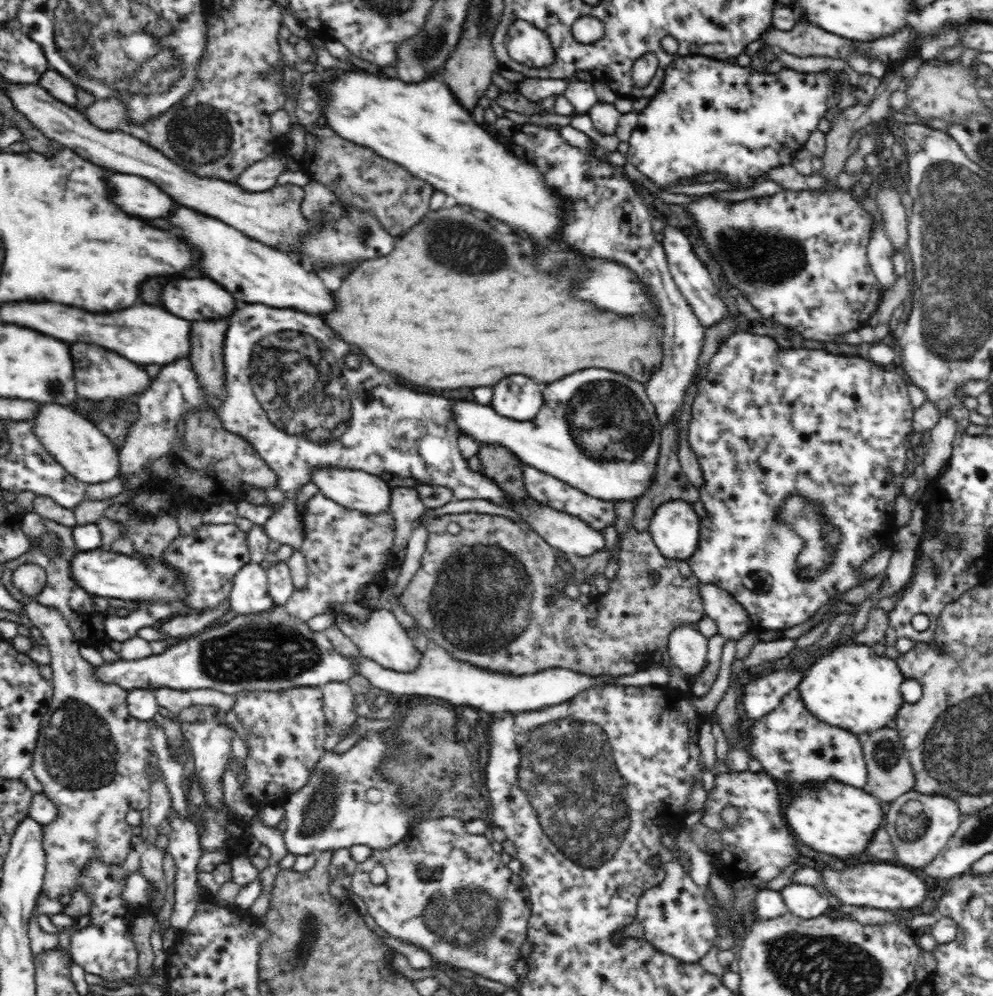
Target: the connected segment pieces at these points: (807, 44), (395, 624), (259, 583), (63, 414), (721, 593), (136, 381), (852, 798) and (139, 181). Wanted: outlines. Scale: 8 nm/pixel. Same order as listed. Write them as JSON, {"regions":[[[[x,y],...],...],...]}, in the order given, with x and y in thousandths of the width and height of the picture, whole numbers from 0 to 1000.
{"regions":[[[[803,21],[800,27],[795,31],[788,31],[777,26],[773,28],[767,36],[765,36],[771,44],[784,47],[788,51],[792,51],[800,56],[806,56],[810,58],[813,56],[836,56],[836,58],[847,58],[852,61],[856,67],[862,72],[874,73],[882,78],[888,79],[890,66],[885,60],[879,60],[871,54],[865,54],[859,46],[860,40],[855,40],[849,36],[838,34],[828,30],[825,26],[819,25],[818,23],[812,23],[812,21]]],[[[377,611],[373,614],[369,624],[363,624],[358,619],[342,614],[338,618],[338,629],[350,642],[352,642],[365,656],[390,673],[413,675],[423,669],[426,655],[421,654],[415,646],[415,641],[398,620],[398,616],[390,611]]],[[[250,564],[244,568],[234,584],[231,606],[238,616],[268,615],[277,610],[277,605],[270,598],[268,571],[261,565]]],[[[44,405],[33,420],[33,435],[44,452],[51,456],[75,480],[87,486],[106,485],[120,475],[120,454],[104,433],[65,407]]],[[[703,584],[710,616],[723,629],[723,637],[731,643],[745,643],[756,634],[752,613],[734,596],[720,586]]],[[[75,345],[70,353],[75,361],[78,399],[94,403],[127,402],[127,400],[143,397],[151,389],[151,378],[144,367],[137,366],[104,347]]],[[[834,783],[830,787],[814,787],[808,791],[794,791],[797,805],[792,810],[792,823],[799,837],[816,851],[827,857],[835,857],[846,863],[852,861],[864,861],[870,857],[872,849],[876,847],[884,831],[889,829],[891,821],[891,809],[882,800],[874,797],[870,792],[848,787],[843,783]]],[[[112,173],[108,182],[115,205],[125,213],[143,219],[169,219],[175,200],[147,179]]]]}

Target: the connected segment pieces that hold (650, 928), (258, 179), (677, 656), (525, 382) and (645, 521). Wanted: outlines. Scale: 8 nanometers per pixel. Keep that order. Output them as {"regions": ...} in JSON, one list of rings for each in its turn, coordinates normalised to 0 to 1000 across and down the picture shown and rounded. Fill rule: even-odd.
{"regions":[[[[678,854],[678,862],[669,869],[669,884],[645,899],[641,908],[641,924],[649,932],[649,942],[667,957],[674,958],[689,967],[703,967],[719,954],[719,946],[725,938],[720,919],[711,906],[707,890],[703,890],[690,873]]],[[[286,155],[270,156],[266,161],[256,163],[236,184],[241,189],[252,193],[266,193],[274,190],[279,184],[282,175],[289,173],[289,159]]],[[[688,628],[673,639],[672,651],[677,662],[676,665],[686,678],[701,679],[711,670],[713,642],[704,635],[702,628]]],[[[526,376],[514,378],[497,388],[495,410],[515,424],[526,425],[540,420],[546,406],[548,402],[542,386]]],[[[685,412],[680,414],[680,418],[676,423],[673,423],[666,434],[666,447],[664,452],[663,462],[661,464],[661,474],[659,482],[655,486],[655,490],[651,492],[651,496],[647,496],[640,502],[638,509],[638,518],[636,518],[636,529],[640,533],[649,534],[654,532],[655,522],[661,510],[669,504],[675,502],[688,502],[696,507],[705,502],[704,492],[693,482],[691,475],[686,471],[685,463],[683,462],[683,450],[685,450],[685,433],[681,427]]]]}

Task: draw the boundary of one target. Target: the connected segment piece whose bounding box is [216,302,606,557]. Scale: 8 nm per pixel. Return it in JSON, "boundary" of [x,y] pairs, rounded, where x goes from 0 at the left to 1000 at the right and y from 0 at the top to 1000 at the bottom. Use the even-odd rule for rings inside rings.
{"boundary":[[[240,303],[230,322],[224,349],[227,397],[218,410],[218,417],[228,432],[247,440],[280,477],[280,491],[286,495],[286,504],[278,506],[281,512],[296,500],[303,488],[312,485],[316,470],[366,472],[382,479],[389,474],[403,480],[415,479],[419,486],[449,488],[455,492],[456,502],[485,500],[499,508],[514,510],[556,550],[574,559],[590,559],[608,552],[606,533],[582,519],[541,505],[534,498],[529,503],[516,505],[512,495],[497,483],[487,479],[484,473],[473,472],[460,445],[464,434],[455,422],[453,402],[411,392],[403,388],[397,378],[391,378],[391,373],[385,376],[385,371],[373,363],[365,363],[365,369],[359,373],[350,371],[344,363],[350,355],[350,345],[342,339],[340,347],[338,333],[322,319],[295,309]],[[280,333],[283,340],[286,337],[294,341],[283,341],[278,336]],[[314,337],[322,341],[319,347],[313,347],[317,350],[312,350]],[[272,343],[278,348],[277,356],[272,355]],[[321,349],[326,349],[327,361],[320,361]],[[335,355],[342,357],[340,365],[346,378],[339,368],[334,368],[333,374],[332,366],[337,364]],[[363,388],[367,388],[369,403],[361,398]]]}

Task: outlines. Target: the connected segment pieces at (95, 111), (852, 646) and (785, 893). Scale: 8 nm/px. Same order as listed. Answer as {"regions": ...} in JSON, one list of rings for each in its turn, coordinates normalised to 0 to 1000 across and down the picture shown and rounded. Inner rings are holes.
{"regions":[[[[117,98],[97,99],[85,112],[92,124],[109,133],[126,131],[129,114],[125,101]]],[[[851,643],[838,651],[833,659],[820,663],[816,671],[808,677],[808,683],[803,690],[810,708],[814,710],[814,715],[820,717],[827,725],[844,729],[848,733],[856,733],[862,738],[876,738],[894,729],[894,723],[898,723],[904,717],[906,709],[911,705],[906,694],[910,683],[911,679],[905,673],[901,663],[892,658],[882,658],[879,651],[874,648]]],[[[796,887],[785,894],[794,917],[809,923],[830,919],[837,912],[834,903],[830,902],[822,892],[812,888]]]]}

